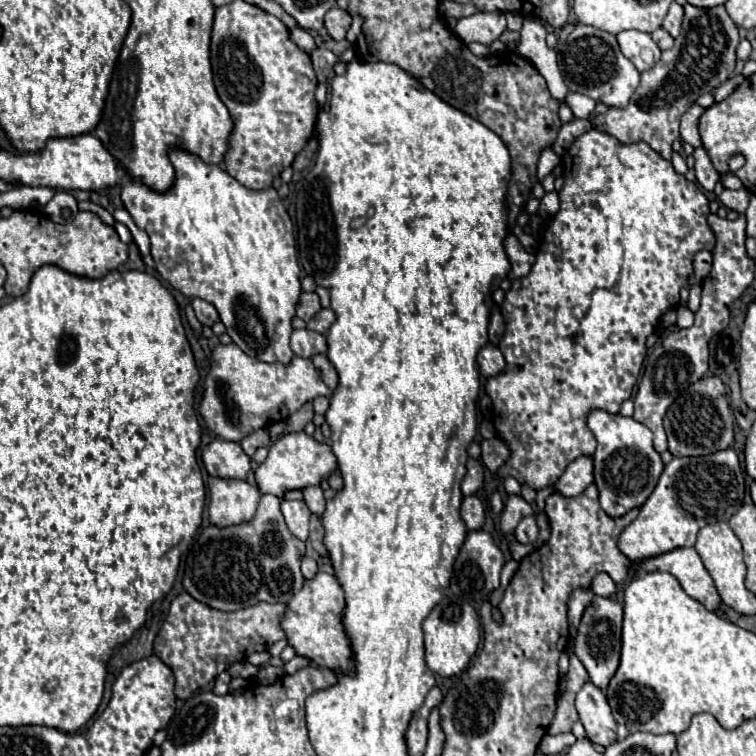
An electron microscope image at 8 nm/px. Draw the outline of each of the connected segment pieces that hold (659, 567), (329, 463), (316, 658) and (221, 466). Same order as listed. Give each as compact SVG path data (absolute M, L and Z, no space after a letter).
M675 548L675 550L669 550L653 558L645 558L639 562L639 566L645 572L673 574L679 580L681 588L691 598L701 602L707 610L715 610L721 604L717 588L709 572L705 570L699 554L695 552L695 548Z
M297 432L297 434L281 436L269 448L269 456L255 470L255 480L261 494L279 496L279 492L283 494L287 490L295 490L295 488L301 490L305 486L315 486L319 484L319 480L327 478L333 470L337 470L337 462L333 462L333 452L329 450L329 446L317 442L313 436L305 432Z
M317 572L311 580L305 580L303 588L287 602L281 618L281 630L289 646L295 648L295 654L323 668L349 666L349 638L345 638L345 630L341 630L341 606L345 606L345 598L337 578Z
M213 440L203 448L201 460L205 464L205 470L211 476L221 478L247 478L247 472L251 470L249 456L241 450L237 442L229 440Z

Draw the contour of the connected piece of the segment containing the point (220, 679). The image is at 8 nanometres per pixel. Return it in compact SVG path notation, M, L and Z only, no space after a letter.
M222 672L219 674L219 676L217 676L217 680L215 680L213 692L215 692L215 694L219 694L219 696L227 694L227 692L229 692L229 682L231 682L231 676L229 676L229 672Z

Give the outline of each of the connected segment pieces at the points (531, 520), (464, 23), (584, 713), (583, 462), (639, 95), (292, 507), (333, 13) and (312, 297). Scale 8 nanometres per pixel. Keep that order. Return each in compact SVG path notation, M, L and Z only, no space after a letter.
M529 516L529 518L523 518L515 530L517 534L517 540L521 544L529 544L529 542L535 542L537 540L537 534L539 534L539 528L535 524L535 516Z
M475 12L467 18L459 18L455 26L455 34L465 42L479 42L479 44L491 44L505 32L507 20L503 12Z
M587 682L575 700L579 720L584 726L587 736L593 743L608 747L617 740L617 722L611 716L605 694Z
M589 456L577 458L577 462L571 462L563 476L553 484L553 492L571 498L579 496L589 484L593 482L593 460Z
M685 4L683 30L675 38L675 46L661 54L661 60L641 74L641 84L635 90L625 110L609 108L605 114L593 120L597 130L603 130L617 138L621 144L647 142L665 160L671 160L671 144L679 138L679 116L695 102L697 96L713 92L725 82L735 68L735 48L739 44L739 32L729 18L725 6L709 10Z
M283 500L281 512L285 516L285 522L291 534L297 536L299 540L307 540L309 538L309 516L311 516L307 504L303 500Z
M335 6L325 14L325 28L333 40L343 40L349 26L351 26L351 16L345 10Z
M303 292L301 298L299 298L299 304L297 304L297 316L305 322L309 322L317 312L321 310L321 304L319 304L319 298L315 292Z

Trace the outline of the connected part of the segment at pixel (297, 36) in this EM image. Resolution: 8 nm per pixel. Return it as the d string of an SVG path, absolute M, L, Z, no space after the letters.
M299 26L291 30L291 40L293 40L301 50L305 50L305 52L315 50L315 40L313 40L313 36L311 36L307 30L299 28Z

